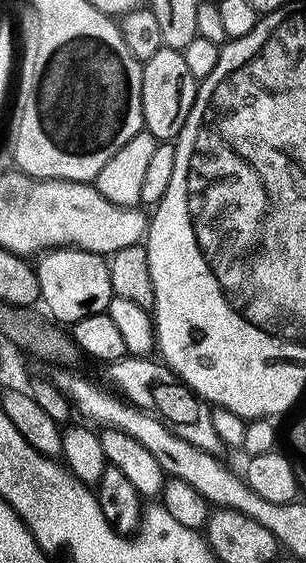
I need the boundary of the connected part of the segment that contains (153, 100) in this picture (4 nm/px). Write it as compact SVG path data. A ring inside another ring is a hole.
M162 47L147 58L141 65L141 101L143 102L144 131L149 132L159 142L176 141L183 130L183 122L187 122L187 114L191 114L191 106L195 102L195 94L199 81L191 74L187 67L184 51Z

